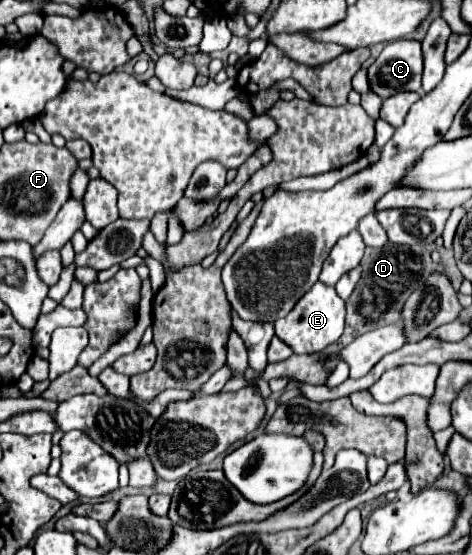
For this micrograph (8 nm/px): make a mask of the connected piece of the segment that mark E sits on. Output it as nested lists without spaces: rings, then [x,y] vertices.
[[[317,282],[311,292],[307,292],[299,304],[285,316],[275,320],[275,334],[293,348],[295,354],[317,354],[329,344],[337,342],[343,334],[343,322],[345,322],[345,302],[339,298],[335,288]]]

